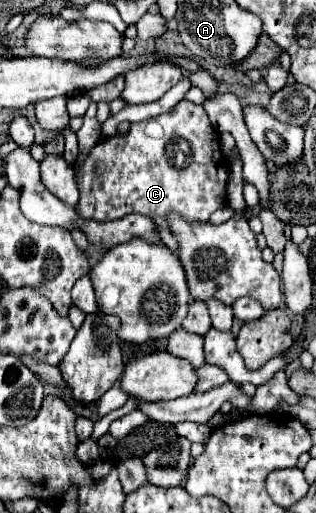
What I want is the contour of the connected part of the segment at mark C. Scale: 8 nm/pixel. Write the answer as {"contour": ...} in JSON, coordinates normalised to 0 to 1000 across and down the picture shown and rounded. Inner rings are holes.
{"contour":[[[570,197],[538,220],[519,220],[513,228],[487,228],[475,236],[443,236],[443,240],[418,240],[411,255],[399,263],[361,263],[361,267],[335,267],[323,275],[310,275],[291,294],[278,298],[272,314],[253,318],[253,322],[234,322],[234,345],[241,345],[241,357],[247,357],[247,372],[253,372],[253,392],[241,400],[241,415],[259,423],[259,427],[285,427],[285,431],[310,431],[310,435],[342,435],[342,431],[361,431],[361,427],[386,427],[411,415],[437,415],[437,419],[462,419],[462,423],[525,423],[538,415],[563,415],[570,423],[582,423],[595,435],[646,435],[658,431],[658,423],[696,407],[696,404],[715,404],[722,396],[722,384],[715,384],[715,357],[722,357],[722,329],[715,329],[715,318],[703,314],[703,302],[690,294],[690,287],[671,287],[671,279],[690,271],[690,259],[684,251],[671,251],[665,236],[658,236],[658,224],[652,216],[633,209],[633,205],[614,205],[601,197]]]}

